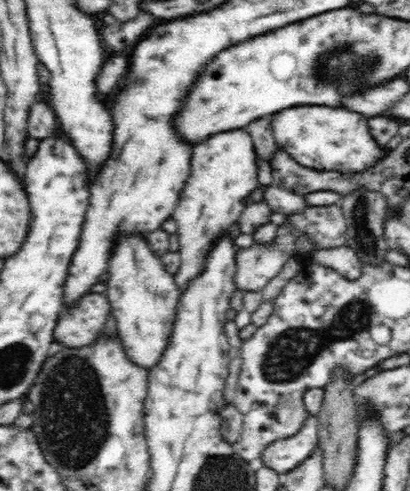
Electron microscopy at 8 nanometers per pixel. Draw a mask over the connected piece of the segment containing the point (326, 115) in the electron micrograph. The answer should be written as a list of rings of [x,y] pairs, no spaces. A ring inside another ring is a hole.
[[[341,106],[290,107],[270,115],[272,132],[278,147],[288,152],[303,167],[318,171],[338,171],[348,177],[356,177],[384,157],[384,148],[378,145],[369,130],[369,121]]]

